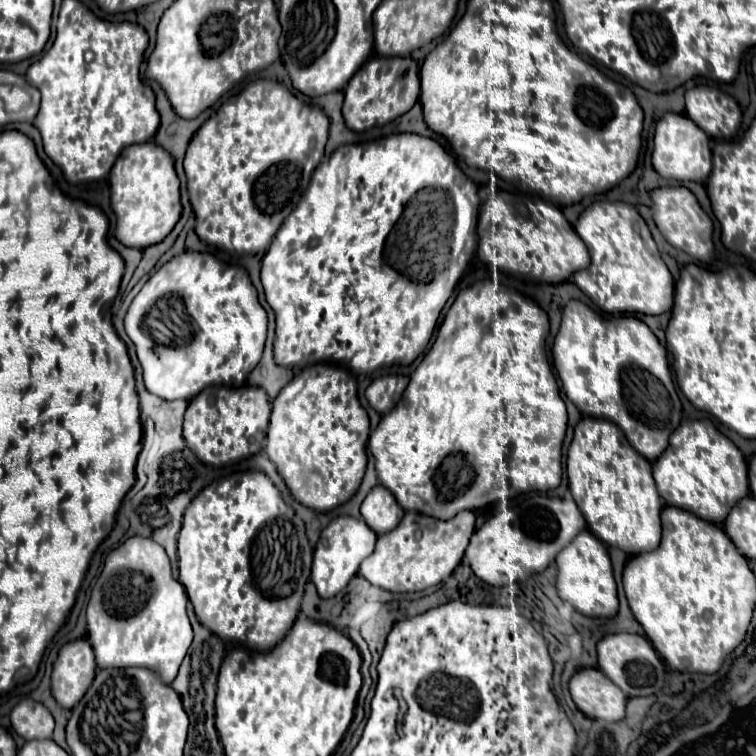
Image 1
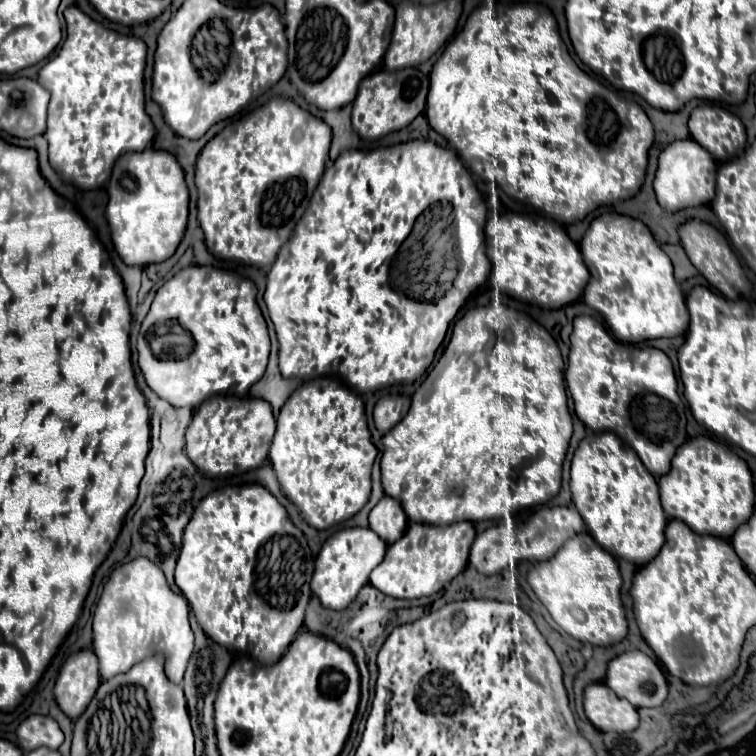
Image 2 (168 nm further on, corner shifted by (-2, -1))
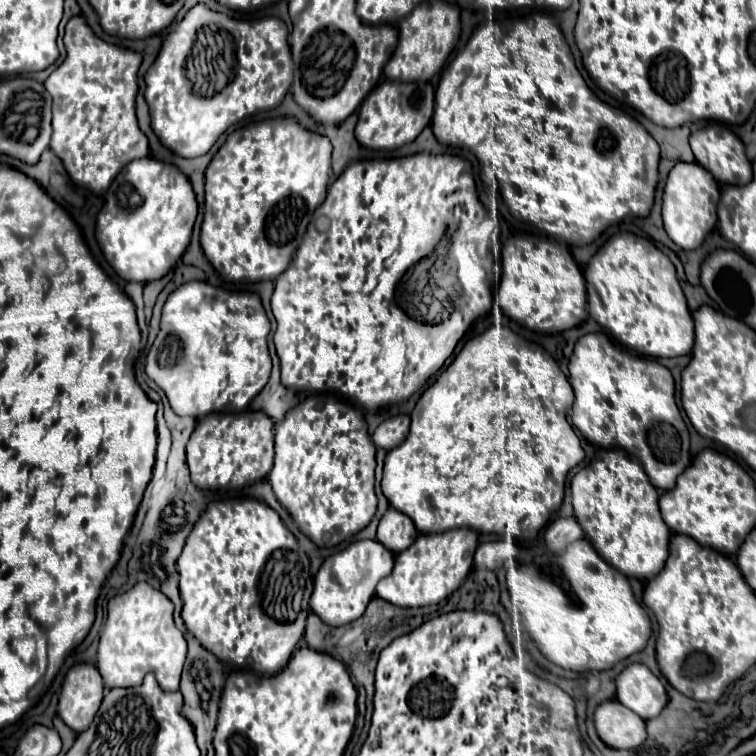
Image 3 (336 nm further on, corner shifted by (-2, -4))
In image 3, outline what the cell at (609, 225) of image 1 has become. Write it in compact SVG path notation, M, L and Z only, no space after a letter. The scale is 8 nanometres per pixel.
M617 233L589 261L583 271L587 281L589 315L605 327L619 343L645 357L681 357L693 349L693 319L681 291L673 263L647 239L633 233Z

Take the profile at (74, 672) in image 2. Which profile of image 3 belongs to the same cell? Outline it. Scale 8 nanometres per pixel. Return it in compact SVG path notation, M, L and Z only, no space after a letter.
M83 663L71 667L63 681L57 715L75 733L81 733L95 719L103 701L103 689L101 673L93 665Z

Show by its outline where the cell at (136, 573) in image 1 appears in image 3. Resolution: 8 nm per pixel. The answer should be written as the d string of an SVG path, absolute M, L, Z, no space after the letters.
M137 583L125 595L109 601L109 615L101 631L97 669L109 689L135 687L147 673L155 673L163 691L177 691L185 663L187 641L173 623L173 603L147 583Z

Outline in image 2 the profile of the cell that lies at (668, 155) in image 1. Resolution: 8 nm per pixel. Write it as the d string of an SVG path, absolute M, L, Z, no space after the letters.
M693 138L671 140L659 154L653 188L659 204L665 210L675 212L685 206L709 204L715 196L715 174L717 174L715 158L707 154L707 150L703 150L703 146L699 146Z

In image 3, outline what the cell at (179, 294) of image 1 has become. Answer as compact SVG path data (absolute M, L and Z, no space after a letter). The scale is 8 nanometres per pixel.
M189 281L175 289L161 317L161 331L147 355L145 373L167 395L171 409L181 417L205 417L209 413L239 413L249 407L253 397L265 387L271 375L271 357L267 335L271 331L269 317L261 305L259 295L237 295L213 287L205 281Z

